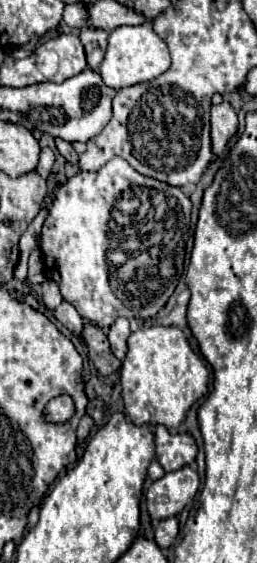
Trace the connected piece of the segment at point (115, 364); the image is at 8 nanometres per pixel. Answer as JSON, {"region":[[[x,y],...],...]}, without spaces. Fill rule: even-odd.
{"region":[[[85,323],[83,325],[83,333],[81,333],[83,341],[87,343],[87,351],[89,351],[89,359],[93,361],[93,365],[99,369],[99,373],[103,375],[111,375],[121,367],[121,361],[111,353],[109,349],[109,341],[105,337],[105,333],[93,325],[93,323]]]}

